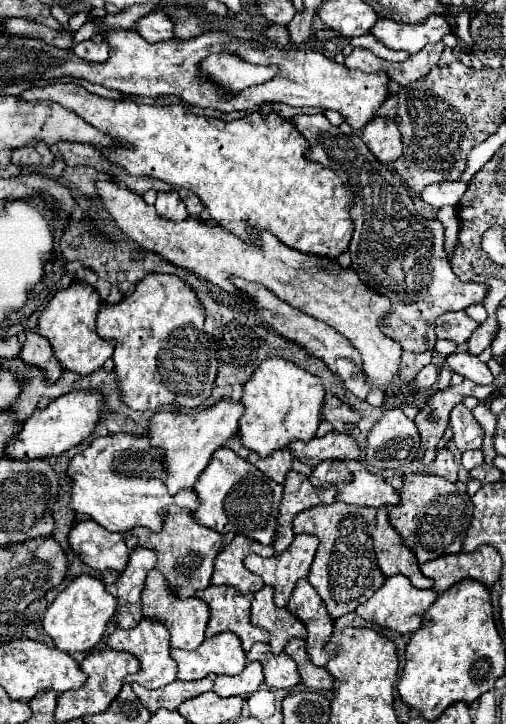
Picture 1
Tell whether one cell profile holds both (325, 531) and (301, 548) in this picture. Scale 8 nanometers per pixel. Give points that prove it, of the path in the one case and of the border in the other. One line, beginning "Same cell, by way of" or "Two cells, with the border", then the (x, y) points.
Two cells, with the border (295, 534), (307, 533), (310, 535), (315, 535), (320, 540), (320, 546), (316, 551), (308, 578)

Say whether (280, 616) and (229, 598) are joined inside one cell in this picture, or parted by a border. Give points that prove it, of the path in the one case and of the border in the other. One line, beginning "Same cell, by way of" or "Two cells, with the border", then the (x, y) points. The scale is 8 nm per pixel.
Two cells, with the border (253, 594), (253, 601), (251, 606), (251, 620), (258, 627), (263, 627), (264, 629), (267, 629), (270, 632), (269, 643)

